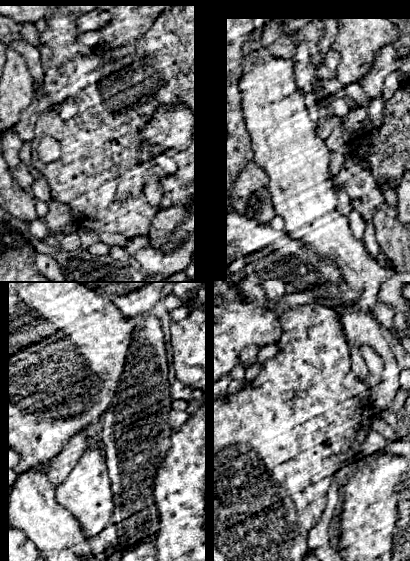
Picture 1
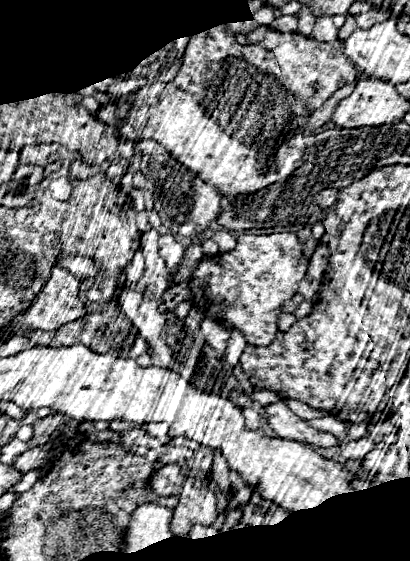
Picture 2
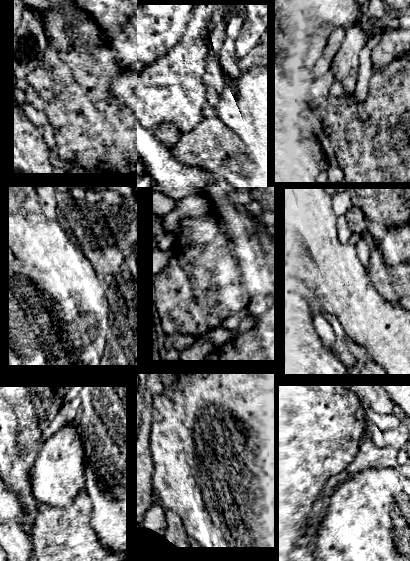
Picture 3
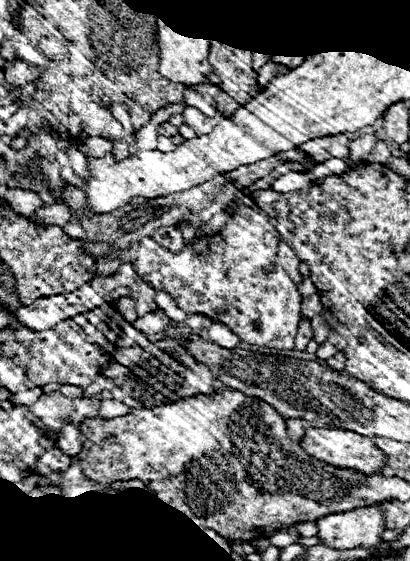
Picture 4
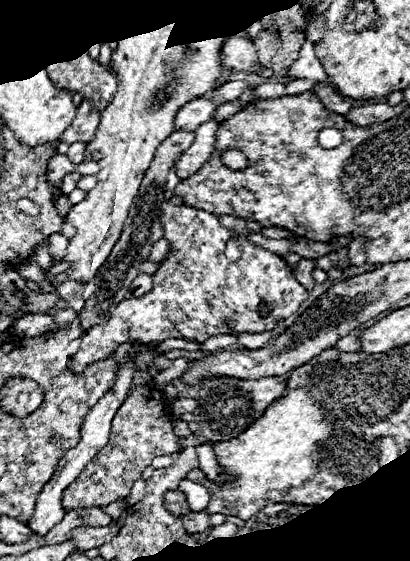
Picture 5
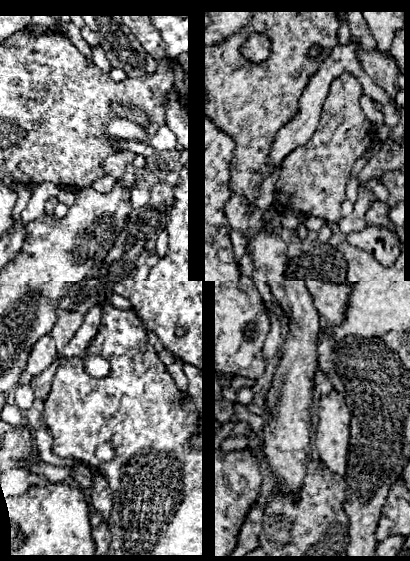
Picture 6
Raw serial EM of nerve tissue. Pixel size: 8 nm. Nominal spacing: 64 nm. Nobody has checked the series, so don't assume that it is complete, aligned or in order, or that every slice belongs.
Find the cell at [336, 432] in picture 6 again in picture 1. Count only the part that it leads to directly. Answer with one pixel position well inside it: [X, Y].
[86, 493]

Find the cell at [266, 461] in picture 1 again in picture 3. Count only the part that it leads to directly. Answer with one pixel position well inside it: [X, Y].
[220, 466]

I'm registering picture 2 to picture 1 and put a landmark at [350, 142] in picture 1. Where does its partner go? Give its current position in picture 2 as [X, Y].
[71, 445]

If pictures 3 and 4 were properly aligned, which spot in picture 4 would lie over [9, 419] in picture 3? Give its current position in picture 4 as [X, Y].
[286, 493]

